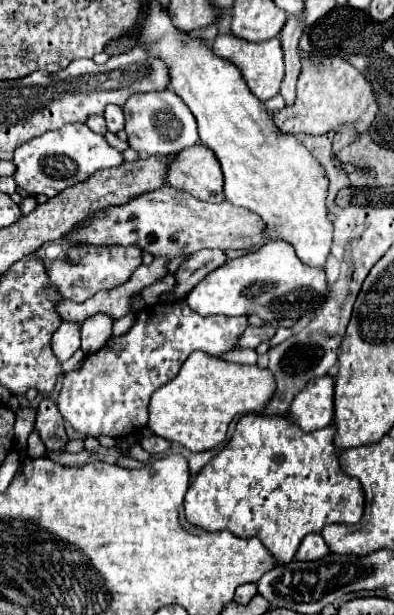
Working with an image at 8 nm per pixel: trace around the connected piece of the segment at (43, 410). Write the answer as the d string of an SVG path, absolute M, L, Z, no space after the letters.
M44 398L38 404L38 416L36 416L36 430L40 432L40 438L50 452L60 452L68 444L68 436L64 430L64 418L58 412L58 408L52 404L50 398Z

